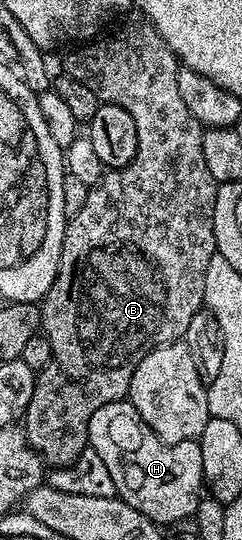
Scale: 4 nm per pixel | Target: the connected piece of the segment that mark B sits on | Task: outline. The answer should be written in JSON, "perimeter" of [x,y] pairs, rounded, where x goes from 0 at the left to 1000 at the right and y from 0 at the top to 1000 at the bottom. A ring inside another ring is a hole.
{"perimeter":[[[603,35],[545,39],[529,48],[496,46],[467,61],[430,57],[393,72],[335,81],[314,98],[281,113],[277,133],[314,148],[331,148],[401,178],[413,191],[434,194],[483,194],[504,206],[537,206],[537,220],[554,220],[554,235],[570,235],[570,280],[554,294],[521,309],[434,319],[393,343],[368,348],[355,361],[355,376],[318,394],[293,396],[264,428],[264,448],[256,450],[256,472],[248,474],[248,500],[231,504],[223,524],[207,539],[186,546],[165,565],[165,598],[174,615],[198,624],[215,637],[215,665],[182,683],[149,693],[149,715],[140,731],[124,731],[124,746],[99,756],[91,793],[116,807],[116,819],[132,822],[145,839],[182,852],[186,863],[244,865],[314,857],[339,844],[347,831],[368,830],[364,793],[372,776],[405,754],[438,746],[508,743],[529,733],[537,702],[587,672],[603,657],[595,646],[628,639],[628,631],[661,631],[690,639],[702,631],[740,631],[769,620],[785,591],[847,570],[843,541],[851,539],[851,517],[868,509],[860,498],[876,491],[876,476],[897,474],[893,444],[884,443],[884,369],[893,367],[897,339],[868,315],[851,309],[847,289],[835,280],[839,250],[847,237],[785,213],[769,191],[752,185],[752,174],[736,169],[736,131],[752,126],[740,111],[702,94],[686,72],[653,65],[653,57]]]}

